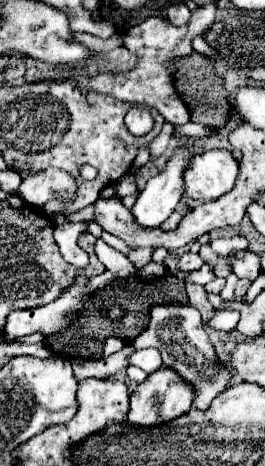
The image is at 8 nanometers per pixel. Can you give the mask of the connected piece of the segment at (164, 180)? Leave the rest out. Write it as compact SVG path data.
M197 139L197 143L189 143L189 145L185 145L185 147L175 149L175 153L173 153L171 161L167 163L165 171L163 171L161 175L157 175L157 177L153 177L153 179L147 181L147 187L139 193L135 205L131 207L131 215L133 215L133 219L135 219L135 223L137 223L139 227L143 227L143 229L159 227L159 225L175 211L177 203L181 201L181 197L183 197L183 193L185 193L185 189L183 189L183 173L185 173L187 165L189 165L191 157L193 157L195 153L199 153L199 151L201 151L199 147L203 147L203 145L205 145L205 139Z

